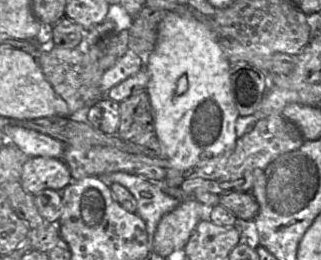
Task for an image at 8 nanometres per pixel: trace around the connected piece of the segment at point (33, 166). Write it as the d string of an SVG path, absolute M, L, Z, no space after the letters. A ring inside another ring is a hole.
M28 157L21 173L23 189L36 196L43 190L63 190L72 182L70 169L63 159Z

